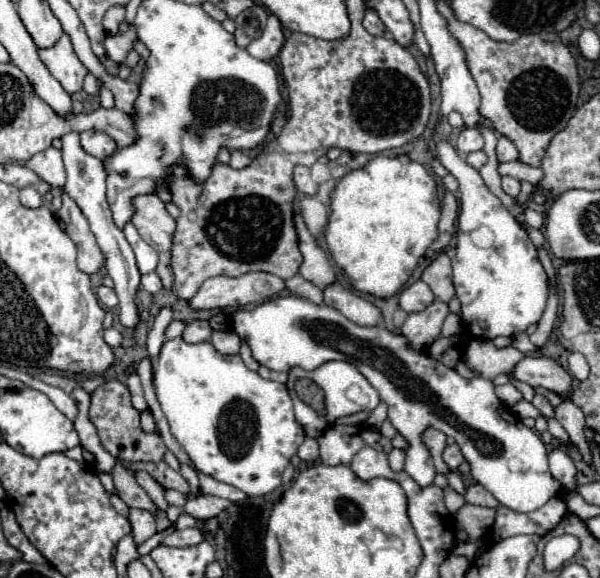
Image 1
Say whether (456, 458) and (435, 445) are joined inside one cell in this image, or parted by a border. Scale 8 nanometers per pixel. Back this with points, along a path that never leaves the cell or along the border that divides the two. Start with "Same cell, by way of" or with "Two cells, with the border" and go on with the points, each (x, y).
Two cells, with the border (450, 441), (449, 444), (445, 447), (445, 450), (442, 454), (443, 461), (450, 467), (450, 472)

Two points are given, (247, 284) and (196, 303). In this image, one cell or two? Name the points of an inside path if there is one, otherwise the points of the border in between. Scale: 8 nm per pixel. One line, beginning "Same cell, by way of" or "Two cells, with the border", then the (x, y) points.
Same cell, by way of (226, 295), (206, 294)

